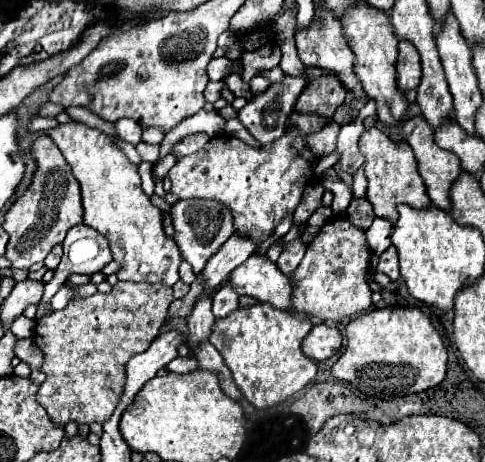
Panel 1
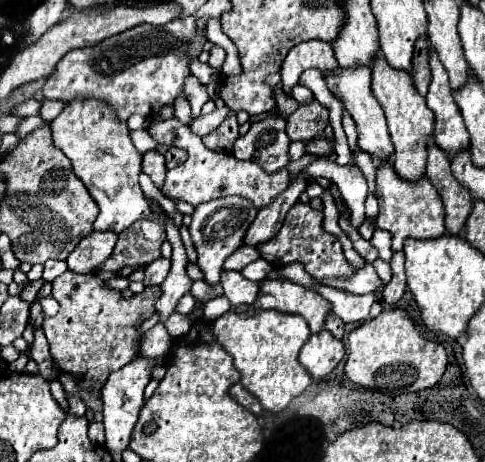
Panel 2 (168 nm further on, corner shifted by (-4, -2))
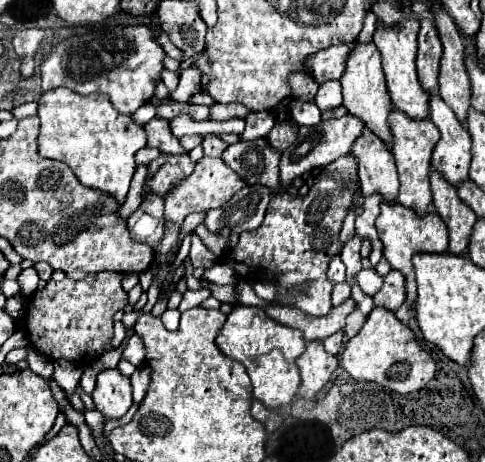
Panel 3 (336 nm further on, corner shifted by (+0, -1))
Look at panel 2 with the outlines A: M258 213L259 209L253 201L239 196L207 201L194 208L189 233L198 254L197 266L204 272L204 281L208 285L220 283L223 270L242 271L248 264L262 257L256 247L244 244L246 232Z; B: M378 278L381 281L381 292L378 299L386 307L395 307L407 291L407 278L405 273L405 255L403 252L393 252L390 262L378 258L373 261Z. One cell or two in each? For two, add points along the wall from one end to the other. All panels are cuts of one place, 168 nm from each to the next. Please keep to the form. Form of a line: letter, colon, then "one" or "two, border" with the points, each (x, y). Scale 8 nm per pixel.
A: two, border (243, 244), (224, 260), (221, 266), (223, 269)
B: two, border (389, 262), (390, 279), (383, 288)

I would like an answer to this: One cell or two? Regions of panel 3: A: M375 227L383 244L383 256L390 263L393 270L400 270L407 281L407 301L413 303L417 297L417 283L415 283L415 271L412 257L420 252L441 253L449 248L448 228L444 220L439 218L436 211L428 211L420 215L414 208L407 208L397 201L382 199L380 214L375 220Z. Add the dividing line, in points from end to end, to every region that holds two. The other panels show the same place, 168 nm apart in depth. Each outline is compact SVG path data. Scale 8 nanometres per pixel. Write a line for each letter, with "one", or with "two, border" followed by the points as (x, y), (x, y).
A: one

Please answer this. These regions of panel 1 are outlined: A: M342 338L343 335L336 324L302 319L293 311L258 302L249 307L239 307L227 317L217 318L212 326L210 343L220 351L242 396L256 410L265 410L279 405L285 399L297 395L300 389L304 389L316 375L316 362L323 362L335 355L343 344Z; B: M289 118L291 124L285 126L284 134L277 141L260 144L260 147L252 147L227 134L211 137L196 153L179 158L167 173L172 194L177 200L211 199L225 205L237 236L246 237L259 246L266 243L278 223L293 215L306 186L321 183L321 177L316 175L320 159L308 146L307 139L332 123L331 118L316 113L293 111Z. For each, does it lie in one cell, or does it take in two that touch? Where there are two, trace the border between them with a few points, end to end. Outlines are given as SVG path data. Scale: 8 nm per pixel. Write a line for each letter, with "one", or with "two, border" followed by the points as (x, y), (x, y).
A: two, border (314, 321), (303, 338), (300, 348), (306, 355), (317, 361)
B: one

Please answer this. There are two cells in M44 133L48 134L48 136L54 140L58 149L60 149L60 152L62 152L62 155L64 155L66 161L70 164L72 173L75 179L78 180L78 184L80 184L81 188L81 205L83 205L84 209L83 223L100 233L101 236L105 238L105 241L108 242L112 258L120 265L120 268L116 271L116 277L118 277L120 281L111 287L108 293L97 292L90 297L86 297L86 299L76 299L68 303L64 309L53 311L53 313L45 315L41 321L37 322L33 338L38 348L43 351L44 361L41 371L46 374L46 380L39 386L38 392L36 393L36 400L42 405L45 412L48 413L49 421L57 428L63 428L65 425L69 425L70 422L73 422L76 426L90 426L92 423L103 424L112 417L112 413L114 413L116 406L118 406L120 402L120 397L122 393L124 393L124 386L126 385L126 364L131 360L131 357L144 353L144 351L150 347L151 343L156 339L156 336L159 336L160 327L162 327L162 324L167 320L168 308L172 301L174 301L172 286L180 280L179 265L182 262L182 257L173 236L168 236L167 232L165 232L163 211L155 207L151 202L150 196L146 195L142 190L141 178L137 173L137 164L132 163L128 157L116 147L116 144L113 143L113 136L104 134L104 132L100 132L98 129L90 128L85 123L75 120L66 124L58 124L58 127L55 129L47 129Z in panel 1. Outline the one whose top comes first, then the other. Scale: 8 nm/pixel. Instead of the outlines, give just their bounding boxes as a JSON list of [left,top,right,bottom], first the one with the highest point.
[[47,120,182,286],[33,281,174,428]]

